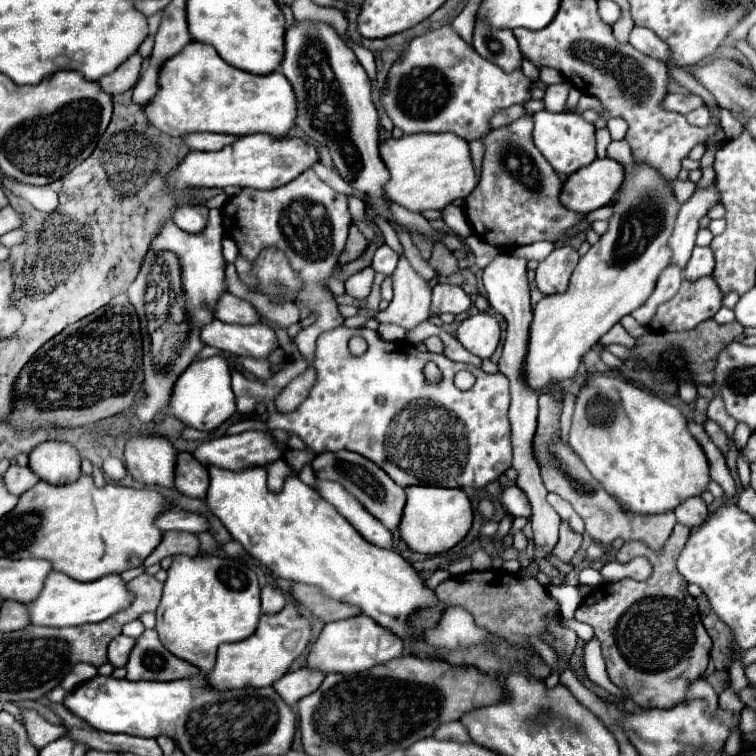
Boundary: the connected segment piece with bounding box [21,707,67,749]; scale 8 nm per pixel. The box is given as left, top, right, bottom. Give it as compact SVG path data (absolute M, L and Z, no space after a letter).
M21 707L21 715L23 715L23 725L25 725L27 733L29 733L29 739L31 739L31 743L35 743L37 749L41 749L41 747L45 747L47 743L59 739L59 737L65 735L65 731L67 731L63 725L51 725L51 723L47 723L47 721L45 721L37 711L33 711L33 709Z

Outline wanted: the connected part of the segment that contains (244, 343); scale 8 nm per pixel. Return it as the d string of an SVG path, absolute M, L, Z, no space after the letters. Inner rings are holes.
M213 319L201 329L199 339L205 345L235 353L239 357L263 357L265 359L277 347L275 331L263 323L229 325L219 319Z

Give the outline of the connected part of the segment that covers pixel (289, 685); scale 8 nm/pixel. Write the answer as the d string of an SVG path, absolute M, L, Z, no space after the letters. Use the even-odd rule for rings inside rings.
M303 667L297 671L289 671L273 687L285 699L285 703L293 707L305 695L311 695L313 691L317 691L323 679L325 679L323 671L315 671L313 667Z

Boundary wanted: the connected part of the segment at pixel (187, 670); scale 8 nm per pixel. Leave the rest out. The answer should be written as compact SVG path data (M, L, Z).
M147 629L133 647L127 663L129 681L175 681L199 673L191 663L171 655L157 637L155 629Z

